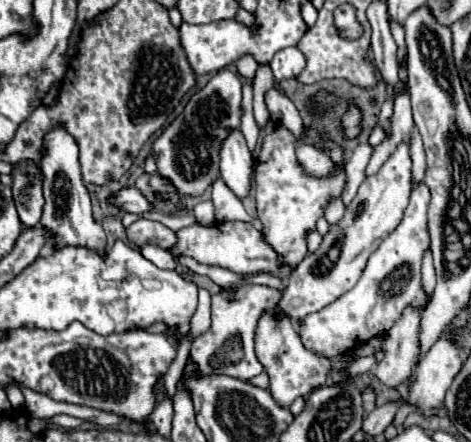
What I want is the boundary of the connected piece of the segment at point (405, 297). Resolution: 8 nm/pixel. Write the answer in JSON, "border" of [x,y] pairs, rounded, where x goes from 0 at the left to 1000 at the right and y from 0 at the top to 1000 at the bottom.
{"border":[[[900,412],[883,416],[870,443],[870,462],[858,480],[849,511],[828,525],[803,566],[781,584],[781,597],[760,633],[760,643],[709,679],[701,692],[688,692],[671,710],[654,710],[637,729],[637,765],[641,778],[671,801],[709,810],[735,792],[760,787],[769,774],[786,765],[815,760],[837,729],[854,715],[862,697],[900,697],[909,683],[909,665],[896,652],[896,575],[913,561],[909,529],[909,462],[913,430]]]}

